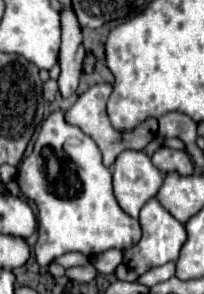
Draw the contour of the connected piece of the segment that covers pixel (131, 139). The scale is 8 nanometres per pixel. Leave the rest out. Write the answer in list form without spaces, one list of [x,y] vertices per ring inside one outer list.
[[[95,84],[95,86],[91,86],[85,94],[81,94],[79,100],[65,112],[65,120],[67,120],[69,124],[77,124],[85,134],[89,134],[89,136],[97,142],[97,146],[99,146],[99,150],[101,150],[101,154],[103,154],[103,164],[105,164],[107,168],[115,162],[115,158],[117,158],[123,150],[143,150],[143,148],[153,140],[153,136],[155,136],[155,132],[157,132],[157,120],[155,120],[155,118],[147,118],[145,122],[141,122],[139,126],[135,126],[135,128],[129,130],[129,132],[119,132],[119,130],[115,130],[115,128],[111,126],[111,120],[109,120],[109,116],[107,116],[107,110],[105,110],[105,104],[107,104],[107,100],[109,100],[109,94],[111,94],[111,86],[109,86],[109,84]]]

